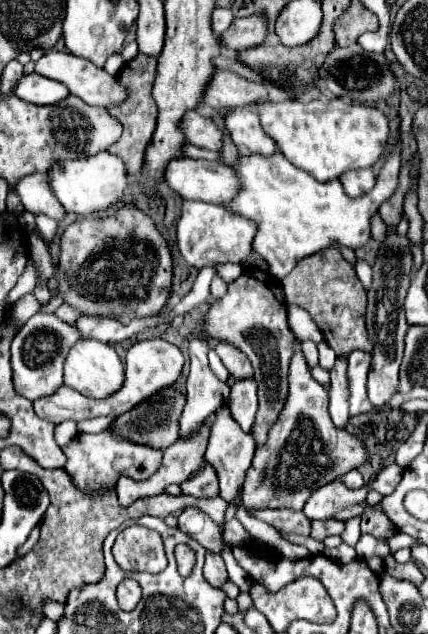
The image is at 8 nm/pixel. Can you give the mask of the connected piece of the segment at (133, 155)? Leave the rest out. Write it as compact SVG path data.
M141 53L133 61L125 63L123 69L119 71L117 79L127 89L127 99L123 103L111 105L107 109L111 113L111 117L115 117L123 125L121 139L115 145L111 145L107 151L121 157L127 177L131 177L131 179L141 173L141 169L145 165L145 151L147 151L147 147L153 139L155 127L157 127L157 103L151 97L151 89L153 89L153 81L155 81L155 65L157 65L155 57L147 57Z

